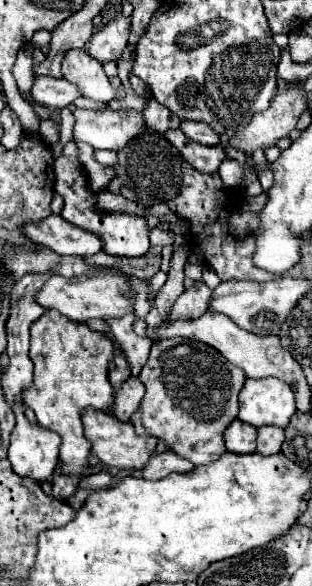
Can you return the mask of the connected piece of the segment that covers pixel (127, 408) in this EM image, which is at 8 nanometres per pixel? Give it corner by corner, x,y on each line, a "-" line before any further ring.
129,378
121,392
115,392
115,402
113,402
113,416
117,416
121,422
129,422
133,412
137,412
141,400
145,396
145,386
139,378

